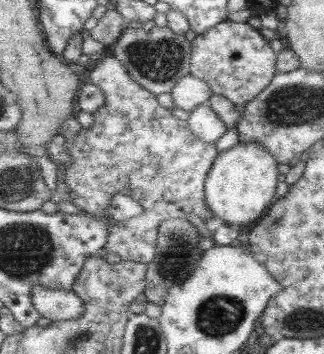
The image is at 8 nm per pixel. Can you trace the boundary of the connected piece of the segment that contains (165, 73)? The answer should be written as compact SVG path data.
M154 26L150 31L146 29L129 29L126 27L122 36L113 45L112 55L116 56L128 70L128 73L142 87L149 89L152 93L171 93L173 87L191 70L192 42L184 35L172 32L166 27Z

